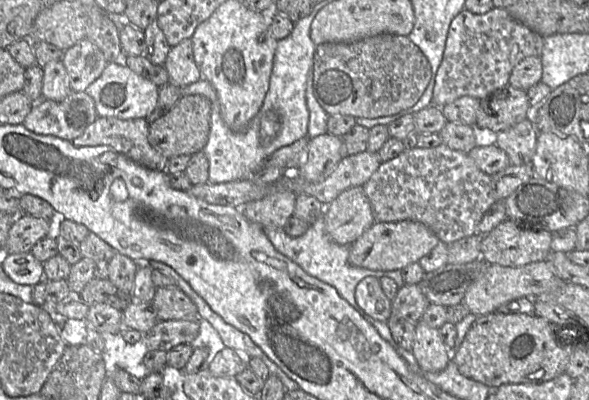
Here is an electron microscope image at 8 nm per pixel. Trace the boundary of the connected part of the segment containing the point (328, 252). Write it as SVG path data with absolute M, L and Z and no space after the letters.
M320 216L305 233L298 237L289 236L283 228L264 228L271 243L277 251L294 261L308 274L319 280L333 286L342 298L344 298L360 315L369 322L379 333L379 335L388 342L394 349L397 349L392 334L386 322L373 319L365 313L357 304L355 299L355 289L357 284L371 273L386 273L388 271L371 270L362 267L356 267L349 263L348 257L350 245L341 245L334 242L325 230L325 220Z

